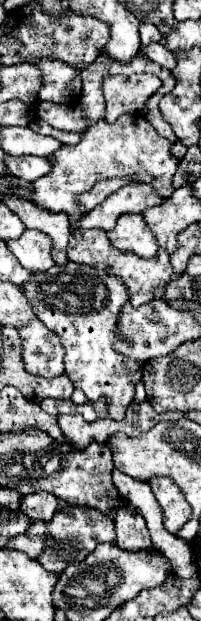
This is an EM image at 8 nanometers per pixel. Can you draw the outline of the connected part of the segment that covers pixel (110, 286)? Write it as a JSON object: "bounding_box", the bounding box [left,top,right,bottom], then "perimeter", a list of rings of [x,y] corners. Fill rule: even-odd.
{"bounding_box":[22,262,142,420],"perimeter":[[[68,262],[66,266],[52,266],[48,272],[34,272],[22,286],[36,316],[52,330],[66,350],[64,368],[72,384],[80,388],[88,400],[106,398],[108,416],[122,420],[126,408],[134,400],[134,386],[140,382],[142,372],[136,372],[136,362],[112,350],[116,342],[116,320],[120,308],[128,302],[128,292],[118,280],[92,266]]]}

